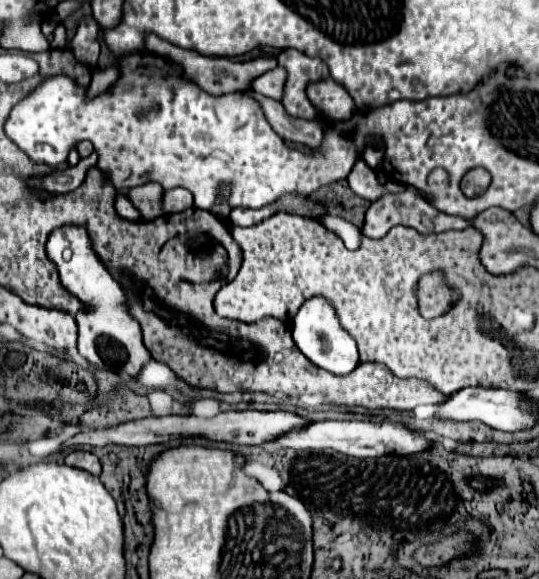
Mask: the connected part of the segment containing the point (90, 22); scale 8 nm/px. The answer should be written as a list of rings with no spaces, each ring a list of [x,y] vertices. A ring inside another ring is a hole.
[[[86,18],[80,22],[74,38],[70,40],[70,48],[74,56],[88,68],[96,68],[96,44],[98,44],[100,30],[102,28],[94,18]]]

